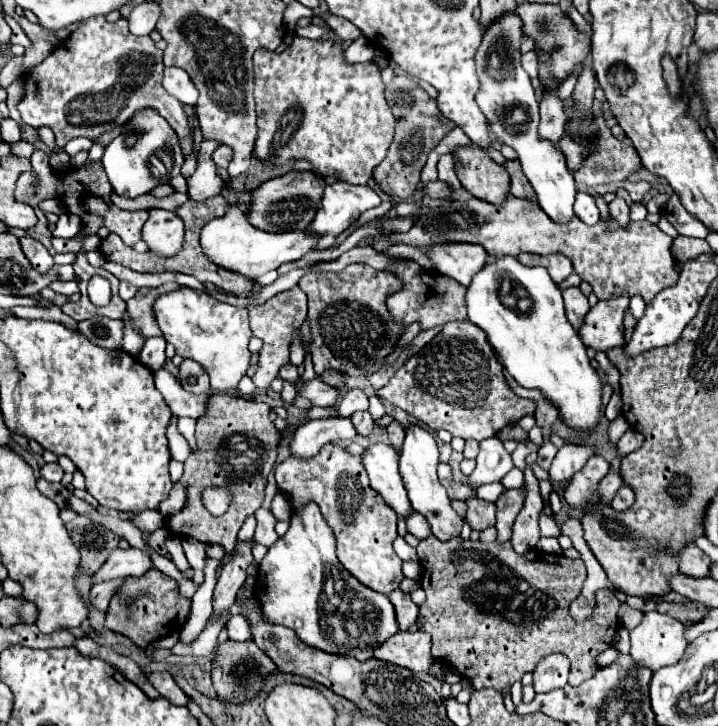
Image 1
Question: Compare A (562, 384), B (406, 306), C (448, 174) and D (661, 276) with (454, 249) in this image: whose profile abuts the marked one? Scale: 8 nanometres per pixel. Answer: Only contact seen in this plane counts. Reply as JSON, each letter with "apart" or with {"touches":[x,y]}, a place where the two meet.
{"A":{"touches":[477,272]},"B":{"touches":[452,277]},"C":"apart","D":{"touches":[463,242]}}

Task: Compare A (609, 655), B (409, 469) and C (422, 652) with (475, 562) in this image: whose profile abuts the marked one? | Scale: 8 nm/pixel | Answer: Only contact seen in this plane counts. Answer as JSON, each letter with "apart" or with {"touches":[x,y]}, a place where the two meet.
{"A":{"touches":[599,654]},"B":{"touches":[444,539]},"C":{"touches":[430,641]}}

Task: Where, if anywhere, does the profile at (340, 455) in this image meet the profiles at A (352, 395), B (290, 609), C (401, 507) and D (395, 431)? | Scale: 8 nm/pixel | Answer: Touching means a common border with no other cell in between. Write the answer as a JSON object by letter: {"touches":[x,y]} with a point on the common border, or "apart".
{"A":"apart","B":{"touches":[336,550]},"C":{"touches":[374,490]},"D":"apart"}

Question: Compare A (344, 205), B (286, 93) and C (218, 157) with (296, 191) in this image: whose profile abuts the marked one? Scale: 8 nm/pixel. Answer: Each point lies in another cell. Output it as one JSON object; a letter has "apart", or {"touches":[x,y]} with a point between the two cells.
{"A":{"touches":[318,208]},"B":{"touches":[317,175]},"C":"apart"}

